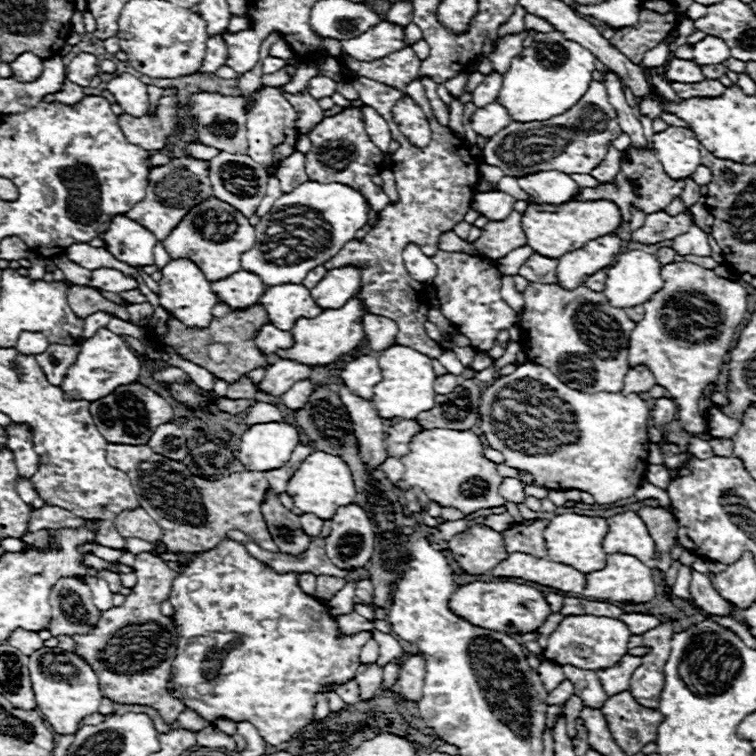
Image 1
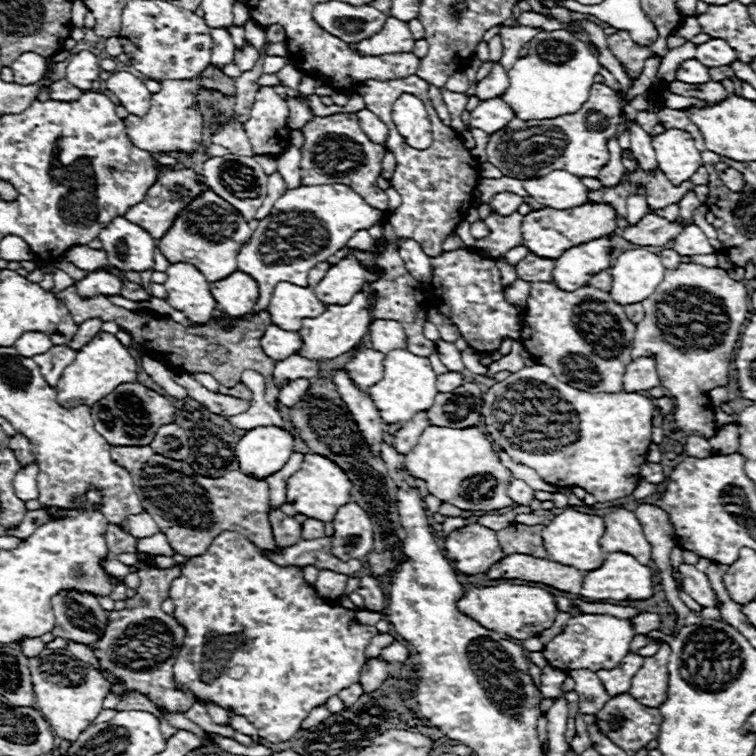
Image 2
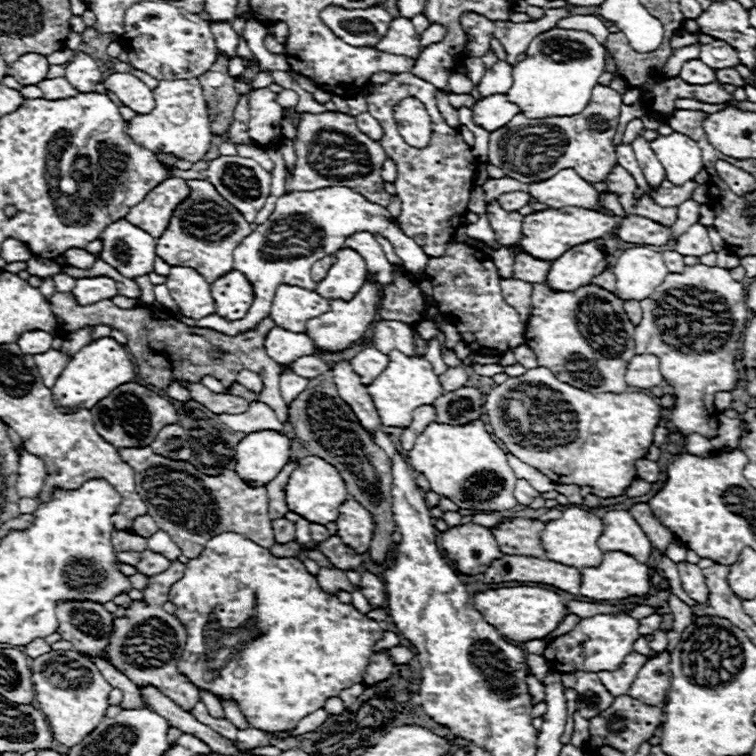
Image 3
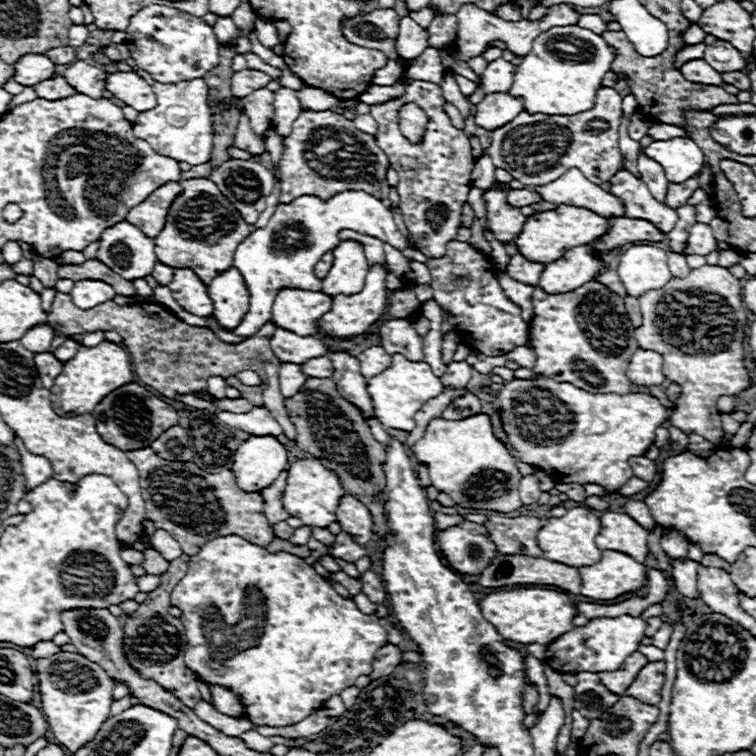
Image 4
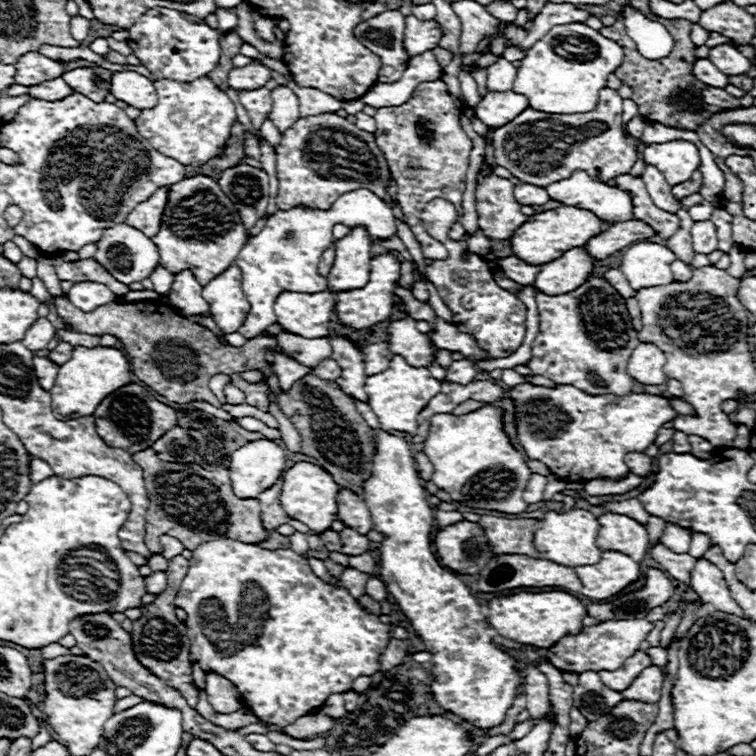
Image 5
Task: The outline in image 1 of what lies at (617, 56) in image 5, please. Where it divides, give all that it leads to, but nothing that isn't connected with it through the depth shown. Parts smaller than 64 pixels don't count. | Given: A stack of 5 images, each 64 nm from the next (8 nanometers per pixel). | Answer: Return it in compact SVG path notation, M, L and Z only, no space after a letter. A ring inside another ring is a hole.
M538 32L534 42L512 58L508 72L502 74L502 90L498 100L506 106L514 122L540 122L566 112L586 92L594 66L594 54L576 42L566 40L560 32Z

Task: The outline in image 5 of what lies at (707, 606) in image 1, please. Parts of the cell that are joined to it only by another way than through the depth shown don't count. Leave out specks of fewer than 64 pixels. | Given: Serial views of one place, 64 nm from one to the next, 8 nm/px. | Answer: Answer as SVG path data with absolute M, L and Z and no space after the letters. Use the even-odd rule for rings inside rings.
M656 544L654 548L650 548L650 556L656 562L660 562L662 570L666 570L674 580L690 586L690 572L696 564L696 560L690 554L674 554L662 544Z

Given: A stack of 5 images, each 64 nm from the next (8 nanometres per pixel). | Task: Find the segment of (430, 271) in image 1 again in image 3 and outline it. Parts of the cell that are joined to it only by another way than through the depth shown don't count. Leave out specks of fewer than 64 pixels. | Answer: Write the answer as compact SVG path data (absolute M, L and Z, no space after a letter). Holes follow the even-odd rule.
M330 186L324 190L306 190L306 192L290 192L278 198L274 212L270 218L260 224L250 236L246 236L234 250L234 268L242 272L250 284L254 286L254 302L246 314L246 318L238 322L218 322L218 314L212 314L204 320L194 320L181 313L172 313L176 320L194 327L214 328L224 334L238 334L242 330L254 328L262 318L270 314L274 290L282 282L290 282L290 286L306 286L310 290L316 288L316 282L310 278L310 268L316 260L336 254L344 248L344 240L356 232L380 232L384 234L398 258L404 262L406 270L422 280L426 276L428 256L424 250L408 236L404 236L390 212L378 204L368 202L362 194L354 192L346 186Z

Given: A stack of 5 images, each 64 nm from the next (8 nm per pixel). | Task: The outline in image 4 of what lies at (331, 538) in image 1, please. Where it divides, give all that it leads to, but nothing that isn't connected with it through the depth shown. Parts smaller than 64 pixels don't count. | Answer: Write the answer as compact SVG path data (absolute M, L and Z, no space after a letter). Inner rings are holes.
M346 494L342 498L342 502L338 504L338 510L336 510L336 516L338 516L338 524L342 526L342 532L350 534L354 538L354 542L358 542L360 546L366 546L372 540L372 536L374 536L372 514L354 496Z

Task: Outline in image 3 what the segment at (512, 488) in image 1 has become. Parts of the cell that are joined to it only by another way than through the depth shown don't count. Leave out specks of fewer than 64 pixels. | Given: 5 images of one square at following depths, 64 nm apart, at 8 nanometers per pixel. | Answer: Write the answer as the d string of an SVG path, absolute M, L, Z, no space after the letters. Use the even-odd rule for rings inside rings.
M516 480L516 486L514 486L514 498L518 500L518 504L524 504L528 506L534 498L538 498L540 494L526 482L526 480Z

